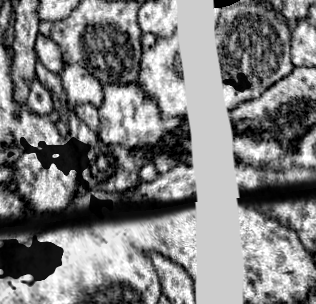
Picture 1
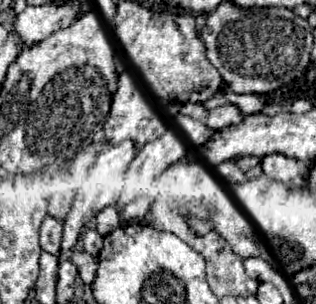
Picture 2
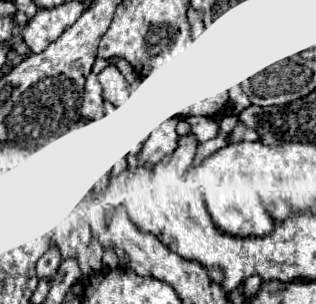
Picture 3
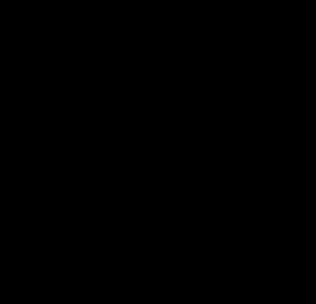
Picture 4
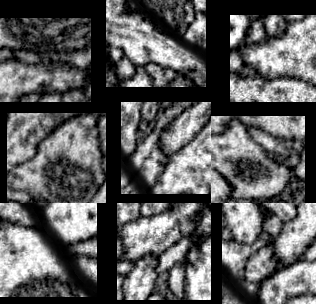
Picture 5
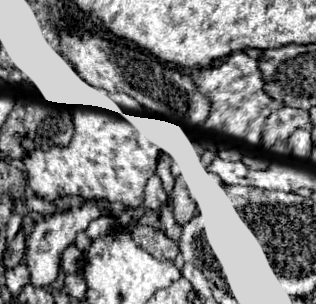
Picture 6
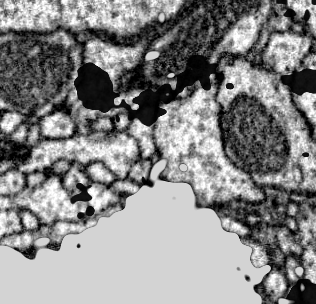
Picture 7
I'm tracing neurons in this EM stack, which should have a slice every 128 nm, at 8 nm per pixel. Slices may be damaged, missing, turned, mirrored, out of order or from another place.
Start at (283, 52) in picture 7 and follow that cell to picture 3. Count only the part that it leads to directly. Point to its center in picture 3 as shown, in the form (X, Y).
(47, 26)

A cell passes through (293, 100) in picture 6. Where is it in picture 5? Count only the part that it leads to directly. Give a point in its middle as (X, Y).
(251, 172)

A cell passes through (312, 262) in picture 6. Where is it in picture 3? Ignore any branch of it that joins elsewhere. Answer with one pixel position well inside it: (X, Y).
(304, 249)

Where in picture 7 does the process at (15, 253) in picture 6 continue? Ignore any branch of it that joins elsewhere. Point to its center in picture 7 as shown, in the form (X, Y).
(287, 243)

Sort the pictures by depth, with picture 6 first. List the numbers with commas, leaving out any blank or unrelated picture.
6, 7, 2, 3, 5, 1

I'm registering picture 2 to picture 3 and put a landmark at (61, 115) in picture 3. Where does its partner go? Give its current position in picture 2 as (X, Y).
(93, 111)

